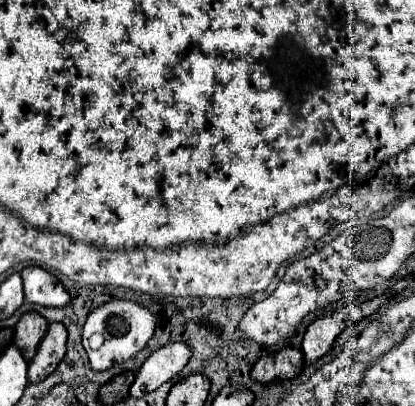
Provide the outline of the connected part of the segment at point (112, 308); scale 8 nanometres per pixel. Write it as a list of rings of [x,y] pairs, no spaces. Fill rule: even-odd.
[[[112,300],[112,302],[106,302],[106,306],[98,306],[98,310],[94,310],[90,314],[90,318],[86,320],[84,336],[82,336],[84,338],[84,348],[88,352],[90,368],[94,372],[104,372],[104,370],[110,370],[116,364],[122,364],[122,362],[130,360],[130,358],[134,358],[146,346],[146,342],[152,338],[154,326],[156,326],[156,322],[154,322],[154,316],[150,314],[150,310],[136,304],[136,302]],[[94,332],[100,332],[104,336],[104,344],[98,350],[92,350],[92,348],[86,346],[88,338]]]

